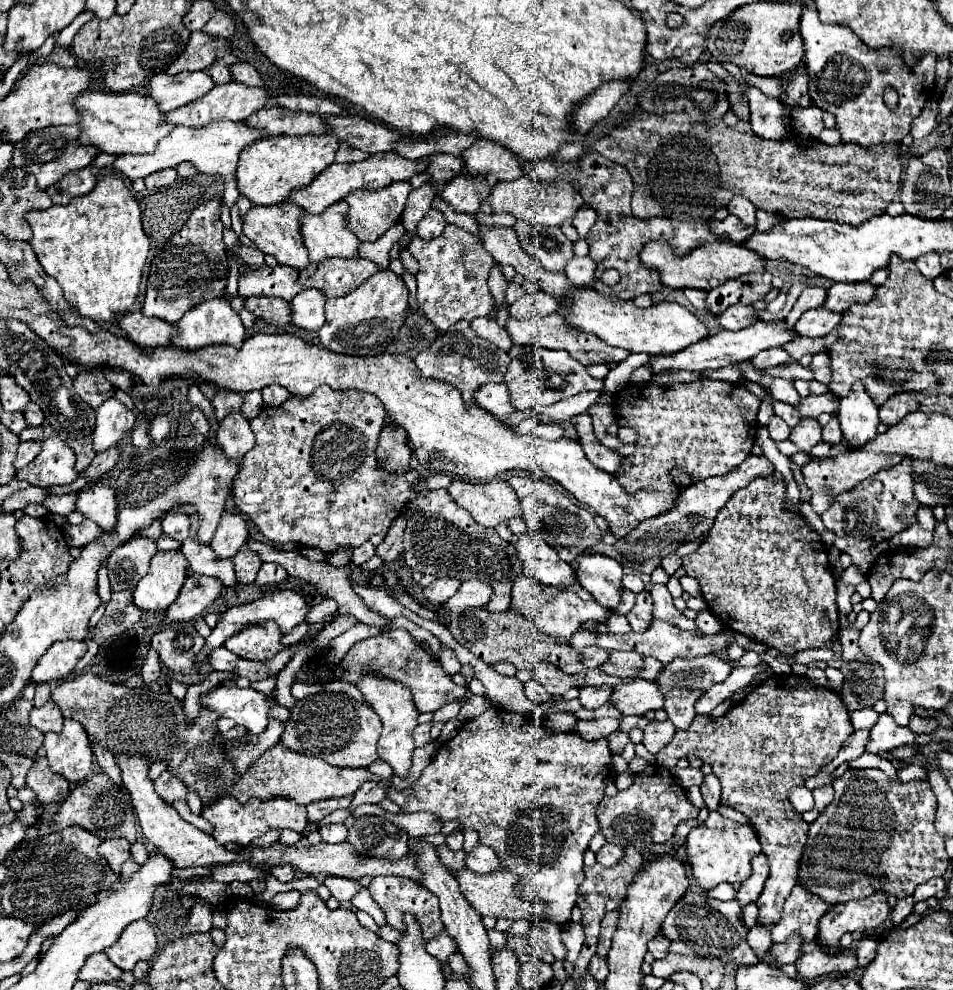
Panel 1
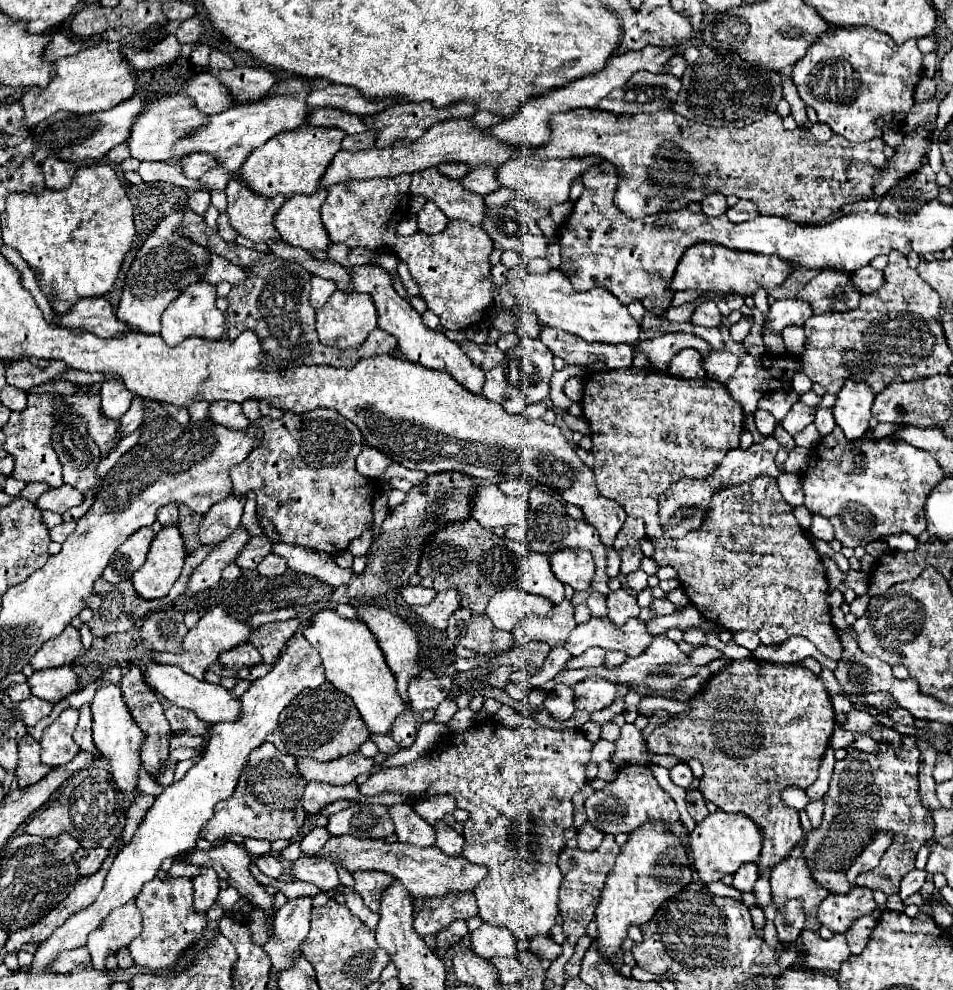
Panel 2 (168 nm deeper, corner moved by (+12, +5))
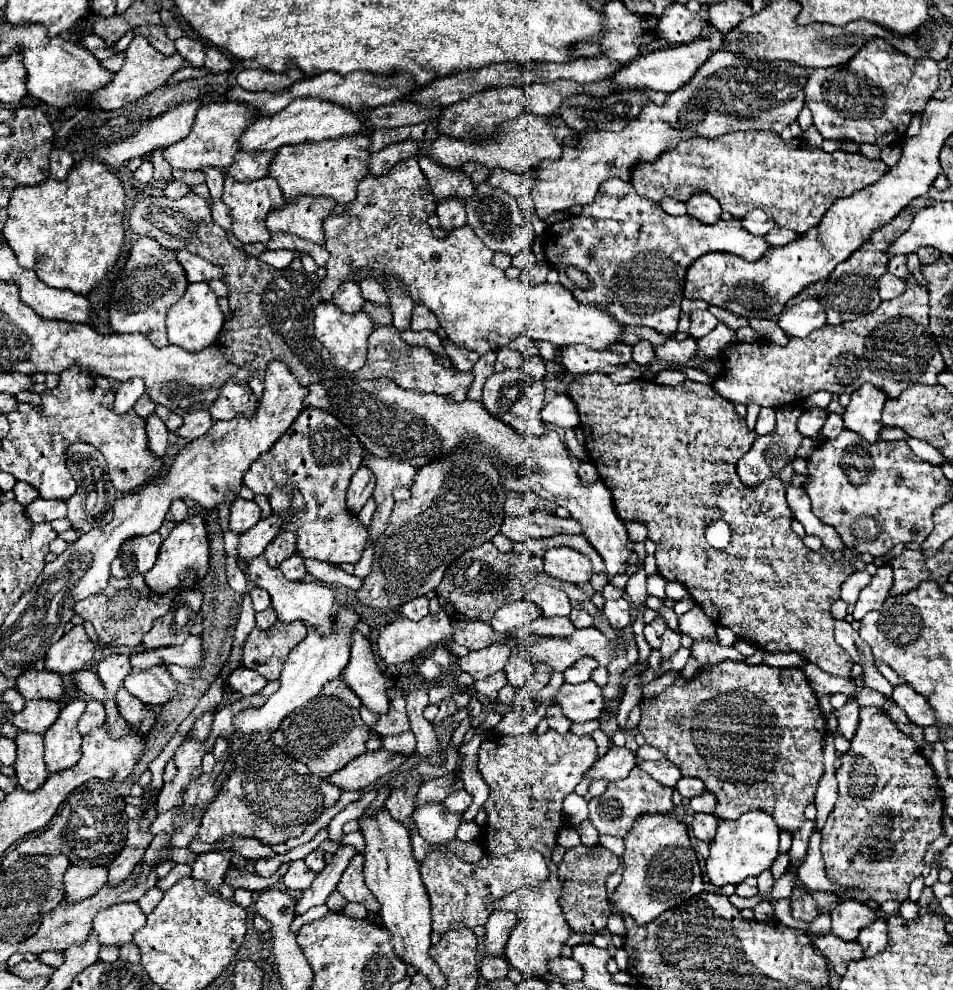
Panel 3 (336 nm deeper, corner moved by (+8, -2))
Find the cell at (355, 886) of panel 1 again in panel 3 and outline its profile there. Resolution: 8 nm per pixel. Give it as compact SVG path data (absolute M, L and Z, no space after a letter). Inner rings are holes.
M291 861L289 871L283 875L283 881L293 891L297 891L297 889L305 891L313 883L315 877L317 877L317 873L307 869L307 865L303 861Z

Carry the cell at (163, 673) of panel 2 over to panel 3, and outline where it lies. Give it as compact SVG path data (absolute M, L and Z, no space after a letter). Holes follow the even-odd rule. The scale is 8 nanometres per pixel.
M163 665L145 671L131 671L125 677L123 687L149 705L167 705L179 695L179 683Z

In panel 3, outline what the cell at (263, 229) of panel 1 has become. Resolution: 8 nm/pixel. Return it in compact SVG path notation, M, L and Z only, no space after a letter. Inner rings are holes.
M225 177L225 191L223 191L223 201L231 209L233 217L233 235L241 243L267 243L271 239L271 231L265 225L265 219L269 213L279 211L285 207L283 193L279 185L271 177L261 177L257 181L235 181L233 177Z

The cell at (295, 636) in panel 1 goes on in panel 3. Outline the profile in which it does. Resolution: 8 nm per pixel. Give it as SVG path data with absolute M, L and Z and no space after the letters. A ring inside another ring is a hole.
M277 621L269 629L253 629L243 645L243 665L259 671L267 681L277 681L291 649L303 641L307 625L301 621Z

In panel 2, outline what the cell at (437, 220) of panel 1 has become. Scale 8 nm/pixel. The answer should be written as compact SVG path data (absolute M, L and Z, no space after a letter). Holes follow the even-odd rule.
M427 202L425 208L417 214L417 218L419 218L419 228L425 234L439 234L449 222L449 218L435 206L435 202Z

